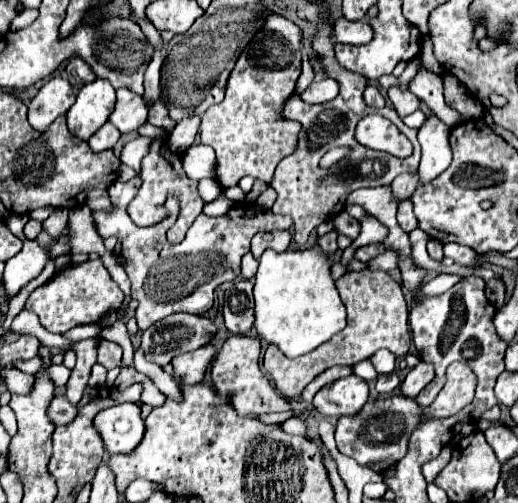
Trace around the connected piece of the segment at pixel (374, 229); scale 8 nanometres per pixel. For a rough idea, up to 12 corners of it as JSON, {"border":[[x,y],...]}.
{"border":[[345,205],[345,211],[360,221],[360,235],[352,251],[366,243],[380,243],[386,227],[361,206]]}

